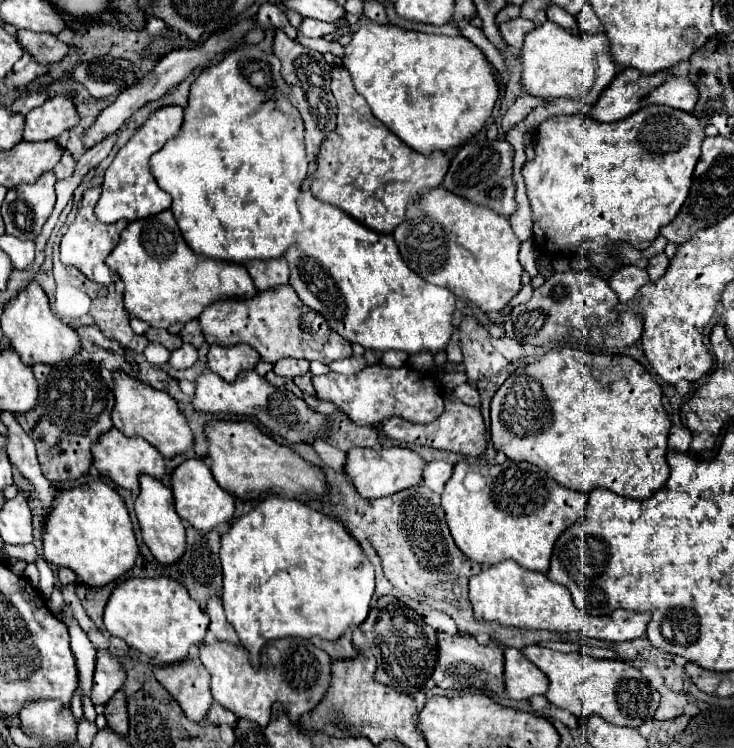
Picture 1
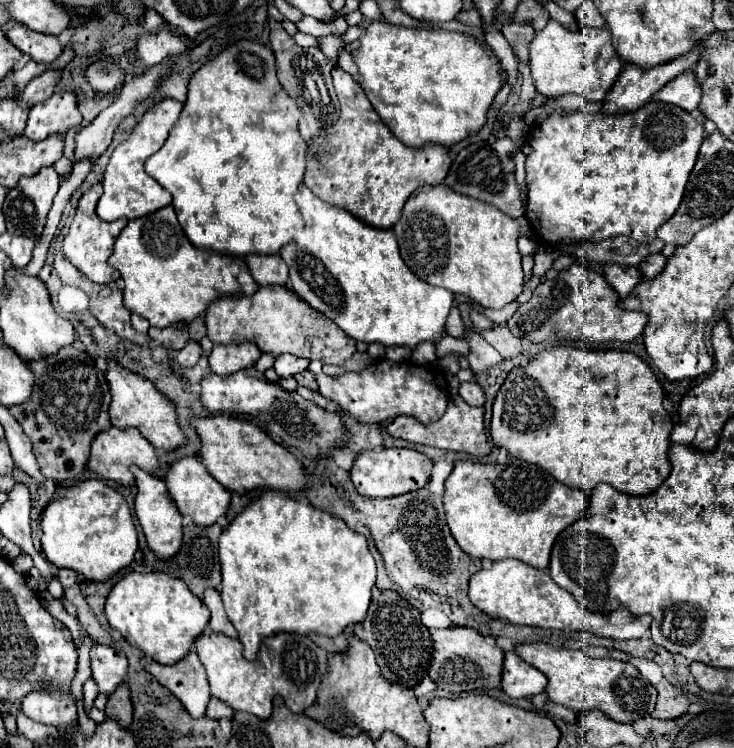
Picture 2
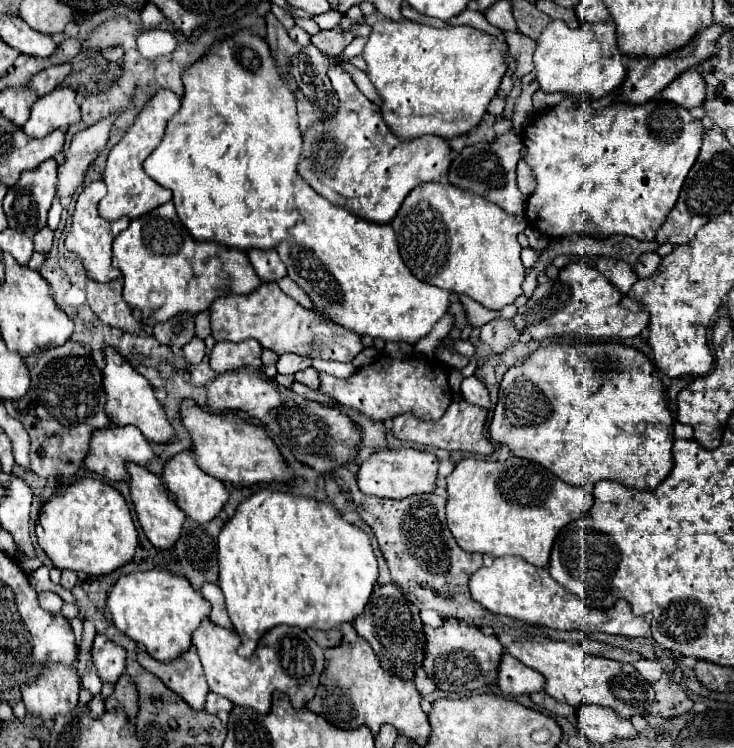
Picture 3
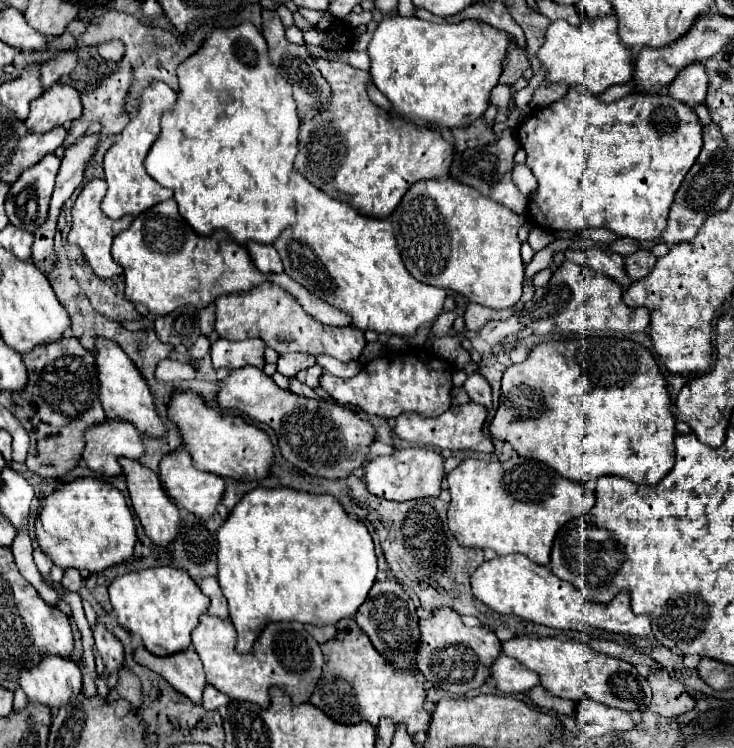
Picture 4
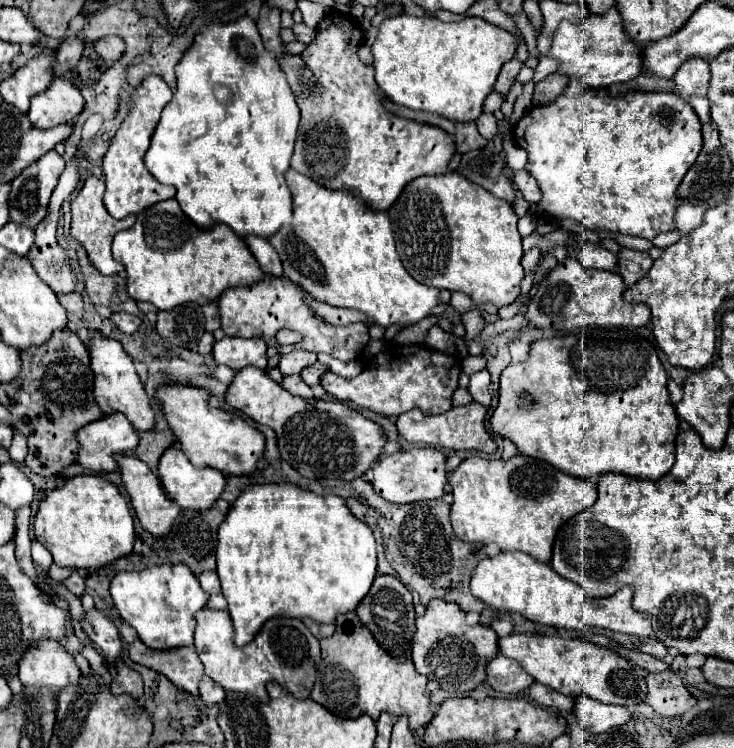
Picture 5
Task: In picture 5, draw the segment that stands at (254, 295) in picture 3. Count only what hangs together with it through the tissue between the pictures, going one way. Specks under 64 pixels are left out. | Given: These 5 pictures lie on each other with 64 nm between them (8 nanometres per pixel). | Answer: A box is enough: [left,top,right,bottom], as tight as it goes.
[220,276,370,362]

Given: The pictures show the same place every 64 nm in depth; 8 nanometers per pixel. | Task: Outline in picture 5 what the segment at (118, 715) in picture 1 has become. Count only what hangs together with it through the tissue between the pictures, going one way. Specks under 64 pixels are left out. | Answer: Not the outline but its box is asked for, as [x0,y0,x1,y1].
[110,658,142,698]

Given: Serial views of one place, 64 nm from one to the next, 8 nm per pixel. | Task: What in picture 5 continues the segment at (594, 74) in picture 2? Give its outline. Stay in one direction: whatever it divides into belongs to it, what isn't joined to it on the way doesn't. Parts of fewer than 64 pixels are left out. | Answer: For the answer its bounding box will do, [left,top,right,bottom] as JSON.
[548,6,642,88]

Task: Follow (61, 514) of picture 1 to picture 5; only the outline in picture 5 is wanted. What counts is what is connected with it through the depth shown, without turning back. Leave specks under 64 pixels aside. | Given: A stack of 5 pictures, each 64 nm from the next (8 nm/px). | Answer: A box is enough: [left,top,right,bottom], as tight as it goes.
[34,474,134,570]

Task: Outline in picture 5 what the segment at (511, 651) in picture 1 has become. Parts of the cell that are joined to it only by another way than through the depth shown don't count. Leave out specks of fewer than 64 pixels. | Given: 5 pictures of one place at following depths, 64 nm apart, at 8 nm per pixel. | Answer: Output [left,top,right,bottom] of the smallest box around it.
[486,656,534,694]

